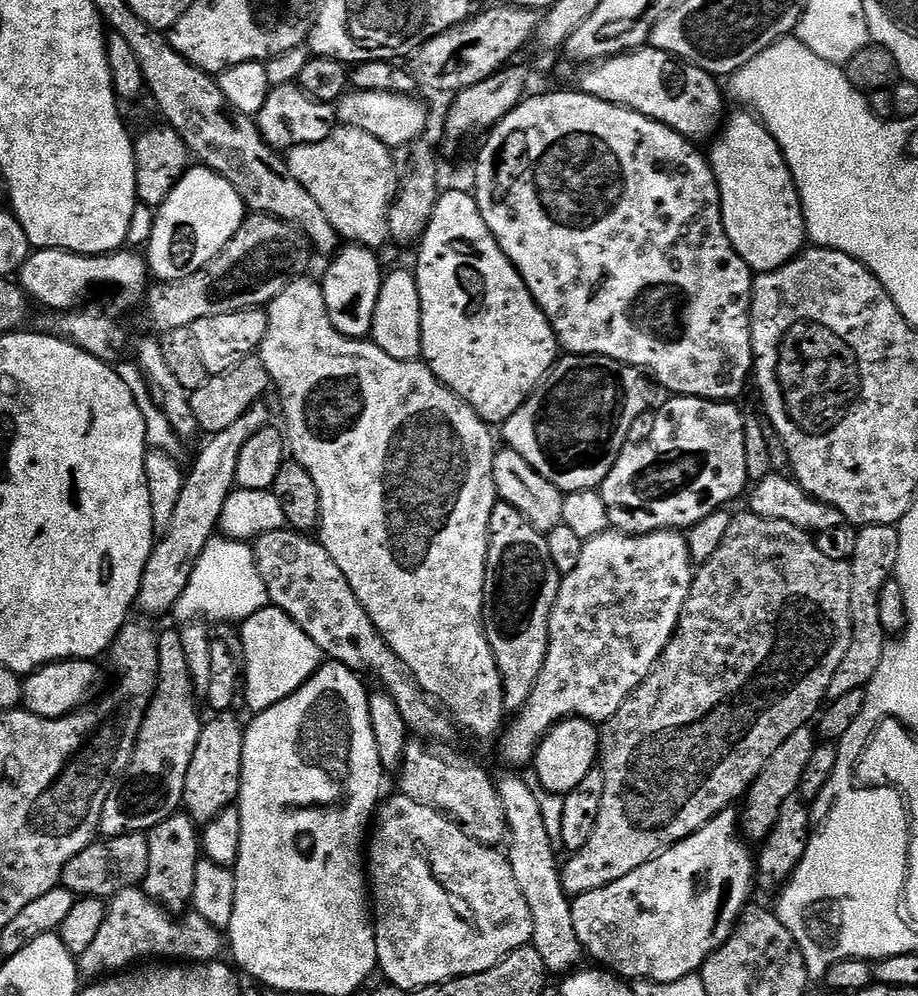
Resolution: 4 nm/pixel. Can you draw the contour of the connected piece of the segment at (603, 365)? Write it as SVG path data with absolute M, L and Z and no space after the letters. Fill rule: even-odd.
M564 354L556 361L556 365L548 371L544 381L535 388L528 401L522 405L517 412L510 414L510 418L504 421L502 431L504 431L503 443L509 448L518 450L518 454L522 454L522 458L526 458L526 462L530 462L530 466L534 466L534 470L538 470L538 474L542 474L542 478L546 478L546 482L554 482L554 486L558 486L561 492L567 494L569 492L581 492L582 490L596 490L604 483L604 479L610 474L610 470L614 466L614 462L620 457L620 452L624 445L629 443L632 427L636 424L636 419L643 414L648 408L648 388L644 385L646 376L639 368L631 368L629 364L619 364L617 360L611 360L605 356L573 356Z

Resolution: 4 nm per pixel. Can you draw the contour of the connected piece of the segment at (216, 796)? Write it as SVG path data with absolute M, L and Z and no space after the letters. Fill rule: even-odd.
M235 711L215 713L212 721L200 729L194 758L190 758L190 770L186 770L183 811L197 826L208 824L222 810L233 807L240 795L242 778L242 750L245 725L235 716Z

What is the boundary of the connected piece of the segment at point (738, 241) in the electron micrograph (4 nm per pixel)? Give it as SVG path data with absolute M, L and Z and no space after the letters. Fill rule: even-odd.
M740 111L744 112L736 112L732 117L727 117L719 133L720 141L713 146L712 156L710 155L712 172L716 175L716 185L720 191L724 229L734 250L746 261L753 273L777 272L779 268L786 266L786 262L799 256L806 247L804 211L800 205L796 183L778 142L751 111Z

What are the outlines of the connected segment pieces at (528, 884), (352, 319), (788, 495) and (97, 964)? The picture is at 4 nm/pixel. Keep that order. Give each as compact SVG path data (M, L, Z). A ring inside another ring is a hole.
M520 774L512 775L516 776L504 776L496 780L496 793L500 795L508 823L506 855L510 870L514 870L514 882L518 882L522 898L526 898L526 906L530 906L531 947L542 954L542 962L549 973L571 974L581 967L580 959L585 959L586 953L582 942L578 942L578 934L574 934L572 900L562 886L562 868L558 860L556 864L558 848L550 842L548 823L546 818L542 818L542 806L538 798L530 794L527 779L523 775L520 777Z
M344 246L331 257L332 265L324 272L322 287L330 322L344 336L355 340L365 339L372 331L374 306L378 306L378 294L385 273L380 272L380 260L371 248Z
M773 474L755 481L751 485L750 495L747 497L747 507L762 518L770 518L778 522L790 522L790 526L798 526L803 532L817 534L816 532L832 532L836 545L830 548L830 554L835 560L851 561L854 554L854 540L857 529L849 525L848 520L834 506L816 500L801 484L787 475Z
M140 888L122 890L117 896L111 897L106 904L108 913L102 922L102 930L98 930L94 942L78 957L78 967L85 977L104 978L109 974L119 974L141 962L152 962L157 956L160 962L191 962L193 964L207 964L215 961L220 951L225 951L226 940L221 929L215 928L206 918L202 918L196 911L189 911L184 915L176 915L154 902Z

